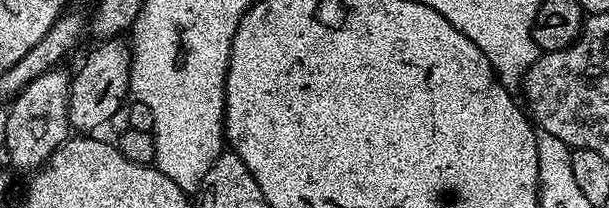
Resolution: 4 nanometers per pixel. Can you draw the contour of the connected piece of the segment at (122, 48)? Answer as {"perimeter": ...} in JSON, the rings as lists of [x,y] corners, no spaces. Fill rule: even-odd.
{"perimeter":[[[126,39],[104,40],[87,56],[79,73],[71,76],[69,94],[69,122],[79,134],[95,134],[102,124],[107,124],[119,112],[123,99],[128,99],[131,90],[131,61],[133,49]]]}

